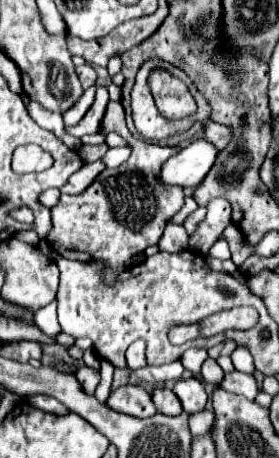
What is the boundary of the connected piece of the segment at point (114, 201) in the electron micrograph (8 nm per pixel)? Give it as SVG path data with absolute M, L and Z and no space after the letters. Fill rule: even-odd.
M109 103L103 125L103 133L115 131L131 149L131 157L115 169L105 169L97 179L81 193L81 195L61 195L59 203L51 209L53 229L47 233L49 245L65 259L93 263L101 261L103 267L103 283L113 285L117 277L131 263L133 255L137 255L137 227L165 227L161 221L139 221L139 219L169 219L183 205L183 189L169 187L159 181L161 165L177 153L173 147L159 147L157 143L147 143L135 139L125 125L125 111L121 103Z

